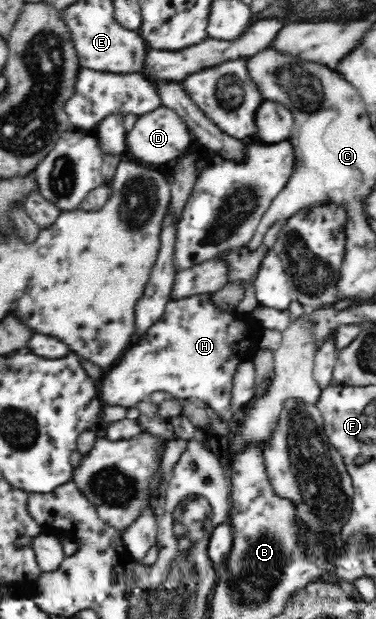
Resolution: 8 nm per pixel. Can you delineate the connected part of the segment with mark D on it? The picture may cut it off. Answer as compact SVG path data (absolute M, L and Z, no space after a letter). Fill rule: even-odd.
M162 106L150 113L138 116L138 121L130 133L124 135L124 145L126 148L125 156L130 161L140 161L142 163L166 163L176 157L184 156L188 149L192 148L194 143L190 139L191 131L184 125L184 121L170 109Z

